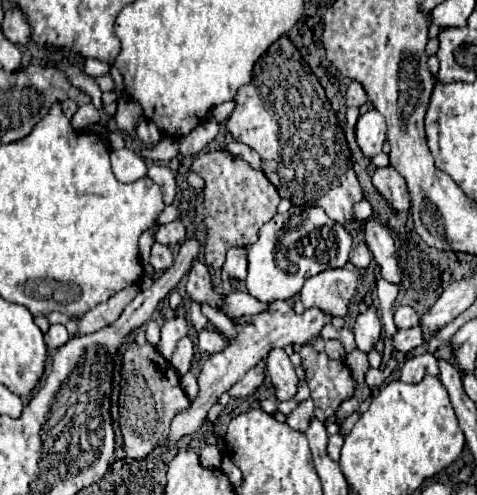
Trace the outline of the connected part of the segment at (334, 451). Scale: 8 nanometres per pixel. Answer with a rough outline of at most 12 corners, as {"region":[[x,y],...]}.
{"region":[[335,434],[327,442],[327,456],[339,460],[343,436]]}

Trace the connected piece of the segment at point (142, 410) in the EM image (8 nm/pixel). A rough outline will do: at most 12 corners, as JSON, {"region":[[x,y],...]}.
{"region":[[125,346],[119,428],[145,458],[189,406],[155,346]]}

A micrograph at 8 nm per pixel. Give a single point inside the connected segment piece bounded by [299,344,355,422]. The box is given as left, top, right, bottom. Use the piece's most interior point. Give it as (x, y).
(330, 382)

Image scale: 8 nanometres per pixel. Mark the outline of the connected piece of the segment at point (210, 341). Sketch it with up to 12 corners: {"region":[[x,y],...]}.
{"region":[[215,328],[199,332],[201,350],[221,352],[225,338]]}

